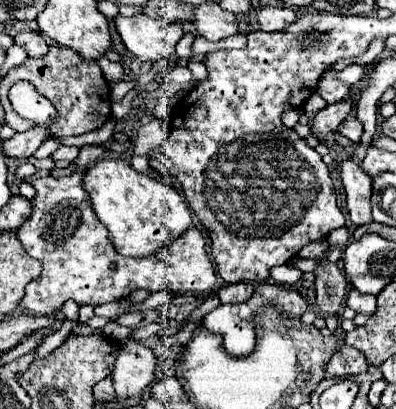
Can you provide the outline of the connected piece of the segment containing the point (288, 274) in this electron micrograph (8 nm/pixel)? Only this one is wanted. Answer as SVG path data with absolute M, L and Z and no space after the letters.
M283 264L283 266L277 266L271 270L271 276L273 280L281 282L281 284L295 284L297 280L301 280L303 272L299 268L293 268L289 264Z

